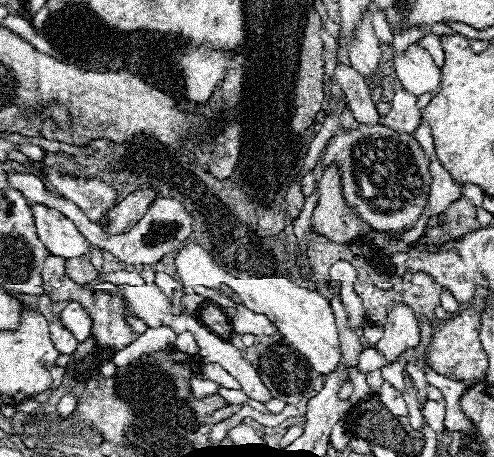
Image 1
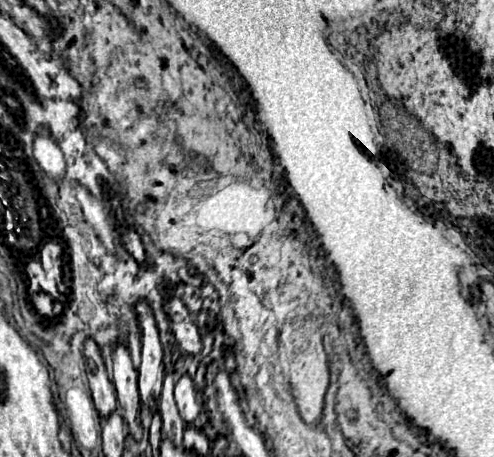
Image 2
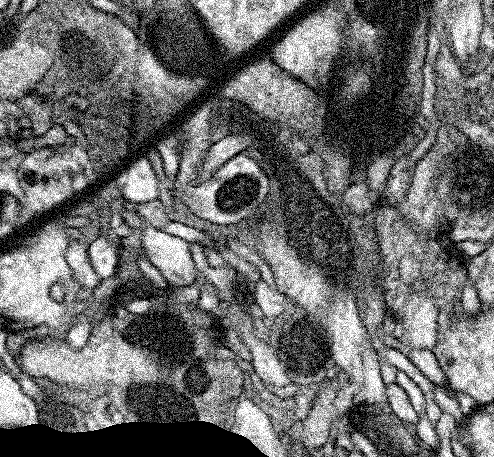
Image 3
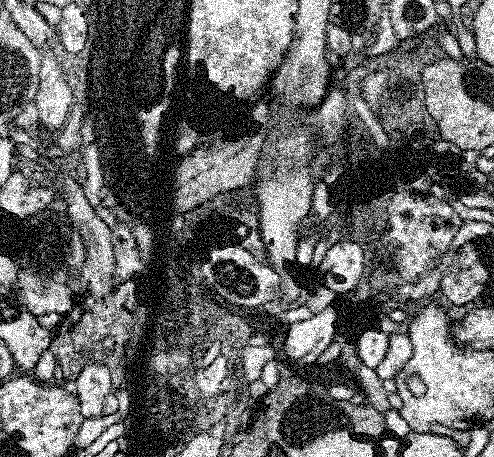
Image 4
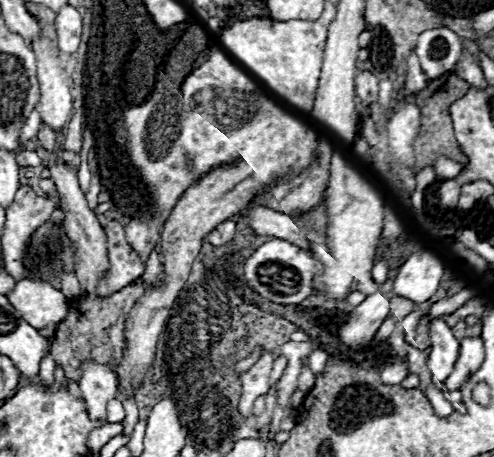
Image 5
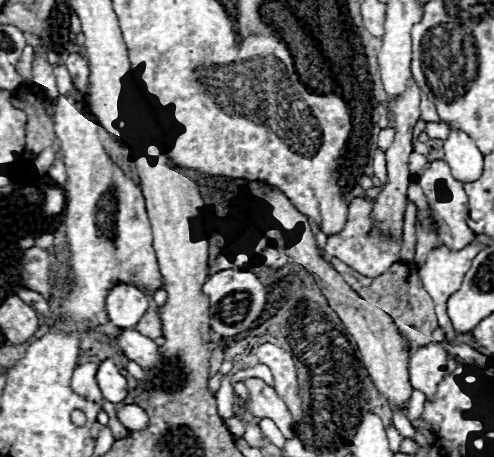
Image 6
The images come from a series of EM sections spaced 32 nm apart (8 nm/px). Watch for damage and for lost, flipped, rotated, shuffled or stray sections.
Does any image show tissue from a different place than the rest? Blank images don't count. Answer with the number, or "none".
2

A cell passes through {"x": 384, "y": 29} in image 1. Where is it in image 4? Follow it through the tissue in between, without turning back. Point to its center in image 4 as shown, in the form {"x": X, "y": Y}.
{"x": 26, "y": 119}

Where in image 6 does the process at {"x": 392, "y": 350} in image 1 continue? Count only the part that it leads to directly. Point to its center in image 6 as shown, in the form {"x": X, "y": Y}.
{"x": 427, "y": 369}

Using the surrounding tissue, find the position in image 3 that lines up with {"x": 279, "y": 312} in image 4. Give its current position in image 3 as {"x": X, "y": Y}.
{"x": 196, "y": 229}

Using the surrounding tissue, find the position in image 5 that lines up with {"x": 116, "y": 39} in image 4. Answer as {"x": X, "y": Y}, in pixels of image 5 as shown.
{"x": 111, "y": 37}

